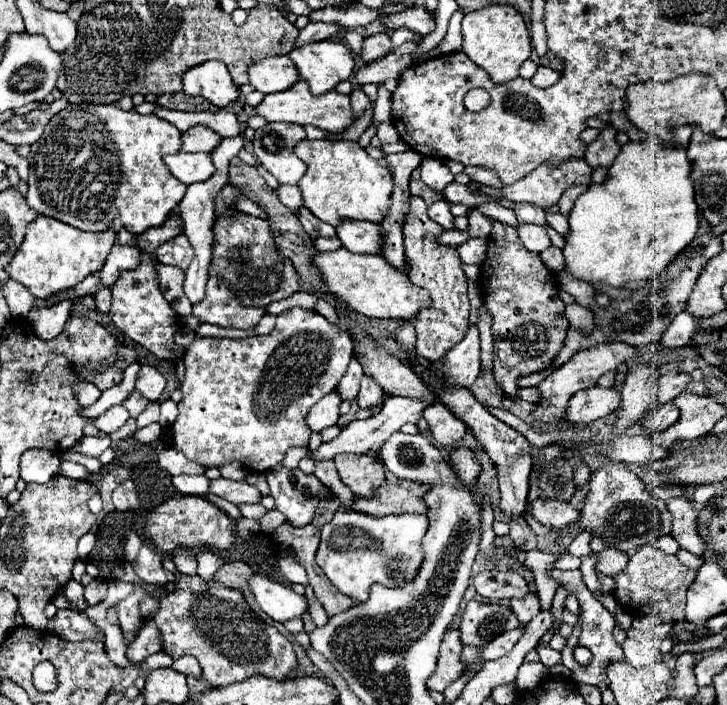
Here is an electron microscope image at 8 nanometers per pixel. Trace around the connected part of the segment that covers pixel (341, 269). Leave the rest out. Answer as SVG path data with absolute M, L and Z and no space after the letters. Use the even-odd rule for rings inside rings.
M341 247L337 251L319 253L315 259L315 265L325 275L323 281L327 289L355 313L375 319L415 319L421 309L431 307L429 293L413 285L405 271L393 269L379 255L357 255Z

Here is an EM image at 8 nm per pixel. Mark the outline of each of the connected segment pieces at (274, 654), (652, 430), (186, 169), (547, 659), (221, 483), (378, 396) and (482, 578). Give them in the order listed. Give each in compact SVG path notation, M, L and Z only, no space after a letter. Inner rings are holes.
M183 573L179 575L179 579L175 583L177 583L177 589L161 599L161 609L153 617L155 625L161 631L165 653L169 653L173 659L179 659L183 655L195 657L203 667L203 677L213 687L225 687L229 683L243 681L243 679L249 679L251 675L259 675L259 673L267 675L267 677L273 677L273 679L289 677L289 671L297 665L297 657L295 657L295 651L293 651L291 643L275 627L263 623L249 609L241 591L227 589L227 587L215 583L215 581L205 585L199 575L189 577L189 575L183 575Z
M665 403L665 405L657 407L655 411L651 411L647 415L647 419L641 423L641 427L645 429L647 435L655 435L655 433L669 429L677 419L679 419L679 409L675 405Z
M181 151L177 155L167 155L165 165L185 185L201 183L215 173L209 153L183 153Z
M539 645L537 651L539 651L539 661L541 661L543 665L553 667L553 665L559 665L559 663L561 663L561 653L553 651L549 645Z
M223 477L211 481L209 491L213 495L219 495L219 497L235 503L237 507L245 505L245 503L259 503L263 497L257 487L253 487L245 481L231 481L231 479L223 479Z
M363 375L361 385L359 385L359 395L357 395L359 407L361 409L375 409L375 413L379 413L381 399L383 399L383 389L371 377Z
M487 569L475 575L473 579L475 591L493 601L493 599L511 599L511 597L523 597L529 593L527 581L515 573L515 571L497 571L497 569Z

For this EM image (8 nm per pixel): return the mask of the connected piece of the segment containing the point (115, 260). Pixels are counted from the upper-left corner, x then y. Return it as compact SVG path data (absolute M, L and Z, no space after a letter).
M113 245L105 267L101 269L101 277L97 287L91 291L91 295L95 295L97 291L111 287L113 281L117 281L117 277L127 271L127 269L135 269L139 265L139 249L137 247L123 247L123 245Z

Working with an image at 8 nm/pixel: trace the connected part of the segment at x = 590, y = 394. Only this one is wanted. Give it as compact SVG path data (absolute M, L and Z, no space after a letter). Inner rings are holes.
M591 387L591 389L579 391L575 393L575 397L571 397L565 419L581 425L581 423L591 423L601 417L607 417L621 403L619 397L621 397L619 387L609 387L609 389Z

